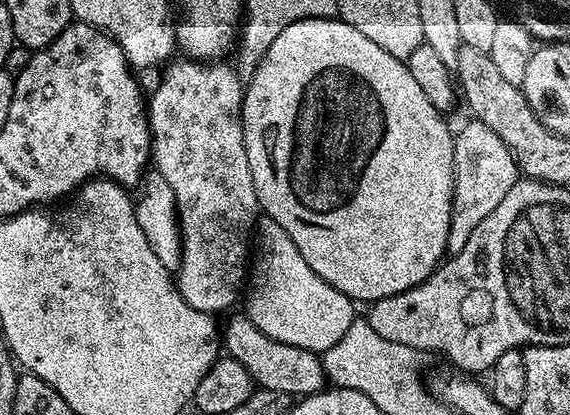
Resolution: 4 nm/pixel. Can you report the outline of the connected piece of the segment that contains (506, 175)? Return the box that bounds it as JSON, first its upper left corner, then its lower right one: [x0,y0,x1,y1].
[448,119,521,253]

